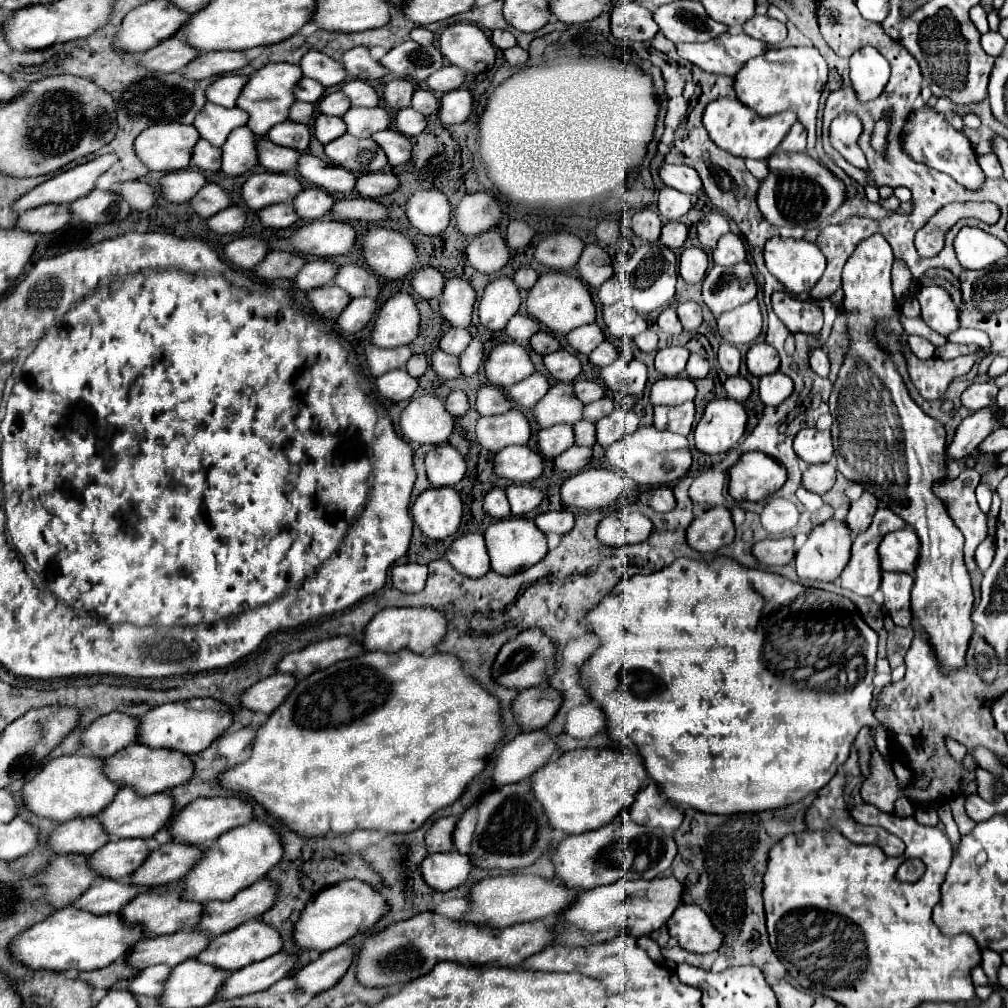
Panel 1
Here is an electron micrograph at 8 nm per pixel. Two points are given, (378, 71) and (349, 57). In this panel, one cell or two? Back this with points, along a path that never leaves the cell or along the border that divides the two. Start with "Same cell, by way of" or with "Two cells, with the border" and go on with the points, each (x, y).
Same cell, by way of (364, 63)

